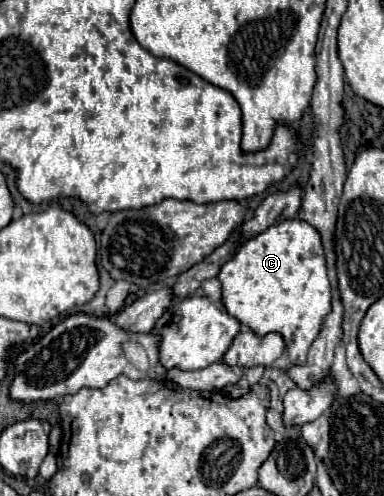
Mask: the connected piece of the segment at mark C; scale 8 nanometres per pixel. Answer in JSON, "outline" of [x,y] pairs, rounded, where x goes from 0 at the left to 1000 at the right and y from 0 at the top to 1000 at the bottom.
{"outline":[[[763,440],[701,456],[690,468],[638,484],[617,512],[581,532],[565,560],[581,577],[581,613],[607,641],[648,657],[669,677],[690,677],[701,669],[732,673],[742,685],[742,714],[753,718],[758,734],[789,738],[789,730],[799,730],[799,706],[831,677],[841,641],[862,629],[862,569],[846,536],[846,512],[831,468],[810,452]]]}

